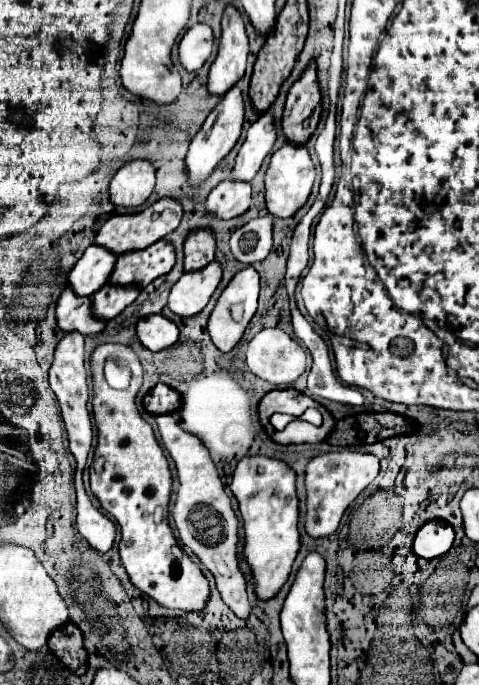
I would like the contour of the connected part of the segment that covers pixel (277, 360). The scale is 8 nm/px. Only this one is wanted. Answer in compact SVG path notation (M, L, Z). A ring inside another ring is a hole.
M279 327L263 329L247 347L247 367L257 377L275 383L289 385L305 371L305 351Z

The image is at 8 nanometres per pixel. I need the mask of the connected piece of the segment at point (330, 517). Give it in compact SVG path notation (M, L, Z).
M341 447L335 453L323 453L309 461L305 475L307 489L307 515L305 515L305 531L311 537L325 537L335 533L345 509L353 503L353 499L377 477L379 459L371 453L357 453L347 447Z

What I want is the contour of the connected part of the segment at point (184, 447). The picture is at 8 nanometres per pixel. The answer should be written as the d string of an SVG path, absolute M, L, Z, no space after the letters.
M157 415L155 423L159 427L163 445L177 467L179 489L175 495L175 503L171 505L171 515L175 521L179 543L195 553L199 561L213 573L217 589L227 607L239 619L247 619L251 613L251 605L247 599L245 577L239 569L237 559L237 517L231 509L229 497L223 491L223 483L219 479L215 463L209 459L209 451L203 447L203 443L195 439L195 435L187 435L187 431L183 431L171 415Z

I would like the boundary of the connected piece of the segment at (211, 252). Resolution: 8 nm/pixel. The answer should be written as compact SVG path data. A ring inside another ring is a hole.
M209 229L195 231L185 241L185 271L199 271L215 259L215 235Z

